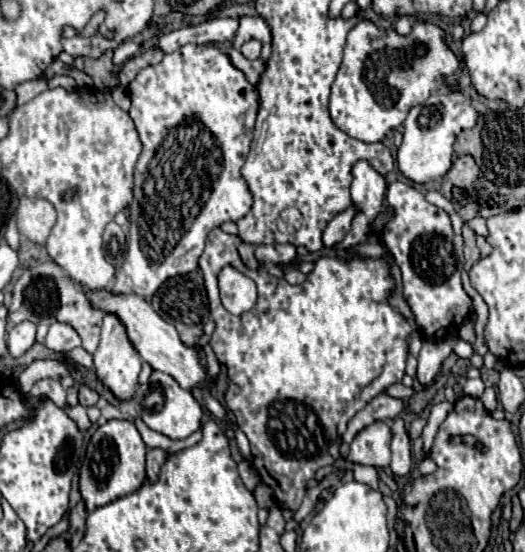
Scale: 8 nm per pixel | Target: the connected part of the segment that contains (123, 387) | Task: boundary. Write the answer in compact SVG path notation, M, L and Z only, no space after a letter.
M106 313L104 315L104 323L102 323L102 337L100 337L100 345L94 351L94 369L98 379L120 399L120 401L128 401L138 385L138 375L140 375L140 367L142 367L142 359L138 355L138 351L134 349L132 341L126 335L126 327L124 323L112 315Z

